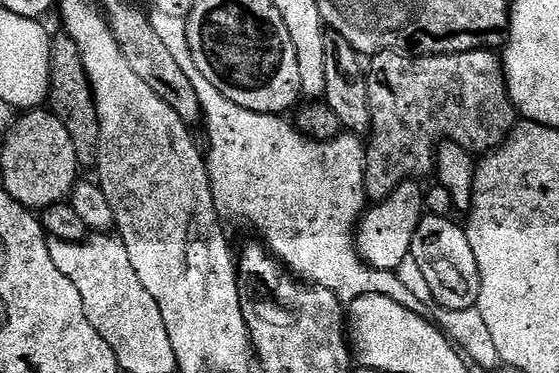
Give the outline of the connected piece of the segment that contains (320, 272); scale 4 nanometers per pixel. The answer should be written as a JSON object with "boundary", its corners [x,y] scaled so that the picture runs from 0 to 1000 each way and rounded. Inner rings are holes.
{"boundary":[[[342,172],[333,188],[336,201],[336,223],[343,223],[343,233],[351,233],[351,255],[358,255],[358,287],[365,316],[365,338],[369,335],[369,357],[376,365],[376,402],[367,402],[369,456],[376,472],[376,499],[379,501],[379,534],[385,555],[390,558],[392,574],[399,584],[420,582],[426,592],[442,592],[458,622],[463,625],[467,643],[478,668],[526,735],[528,743],[542,751],[551,764],[567,764],[571,775],[585,775],[599,786],[615,812],[630,810],[644,802],[646,794],[683,791],[692,802],[701,802],[716,820],[730,826],[739,842],[760,853],[769,850],[769,834],[758,823],[757,807],[742,794],[735,775],[721,761],[721,751],[712,745],[710,729],[703,721],[674,721],[649,700],[640,681],[640,660],[637,654],[637,617],[640,595],[648,590],[649,571],[658,558],[658,531],[655,504],[651,501],[651,469],[655,466],[655,389],[646,365],[617,351],[605,359],[592,378],[564,378],[542,362],[524,332],[512,327],[513,316],[504,308],[488,303],[460,303],[458,298],[444,298],[436,287],[429,287],[422,276],[415,276],[415,265],[408,265],[401,255],[394,255],[394,244],[386,244],[386,233],[379,233],[379,223],[372,223],[372,212],[365,212],[358,180]]]}

